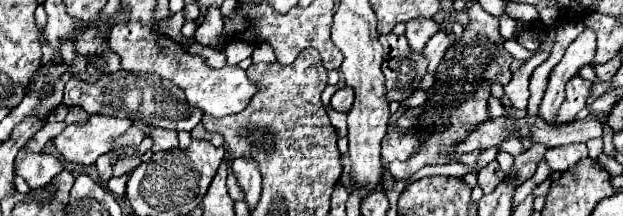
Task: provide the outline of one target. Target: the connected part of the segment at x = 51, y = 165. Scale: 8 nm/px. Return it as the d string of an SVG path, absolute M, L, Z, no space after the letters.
M18 152L16 174L26 180L32 190L44 188L50 180L64 170L64 164L52 154L28 154Z

